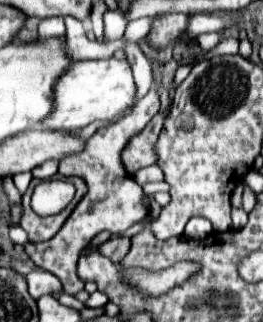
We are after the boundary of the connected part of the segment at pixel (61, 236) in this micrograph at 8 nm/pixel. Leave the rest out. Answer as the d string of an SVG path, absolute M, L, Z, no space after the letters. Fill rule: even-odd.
M152 88L142 100L134 104L130 114L126 114L114 124L108 124L96 130L96 134L86 142L86 150L82 150L82 154L72 154L70 158L64 158L64 162L60 162L60 174L80 176L88 184L88 194L80 200L80 204L74 208L74 212L70 214L70 218L64 222L62 230L58 230L54 238L46 242L36 242L36 244L28 242L24 244L24 250L38 268L48 270L54 276L58 276L64 292L72 296L84 288L84 282L76 274L76 262L80 258L80 252L88 246L88 242L102 230L108 230L112 234L122 234L130 226L146 218L146 208L142 202L144 192L134 182L134 178L128 176L120 160L120 154L124 146L130 142L130 138L138 134L138 130L142 130L158 110L160 110L160 96L158 96L158 90Z

